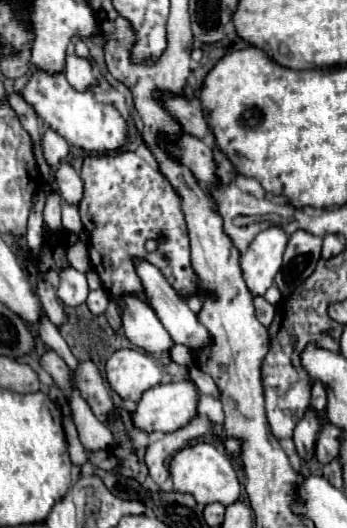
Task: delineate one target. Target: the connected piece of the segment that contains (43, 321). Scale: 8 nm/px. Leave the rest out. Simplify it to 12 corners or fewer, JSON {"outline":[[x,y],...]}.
{"outline":[[43,311],[37,333],[45,345],[67,361],[71,369],[77,359],[71,355],[65,339]]}

